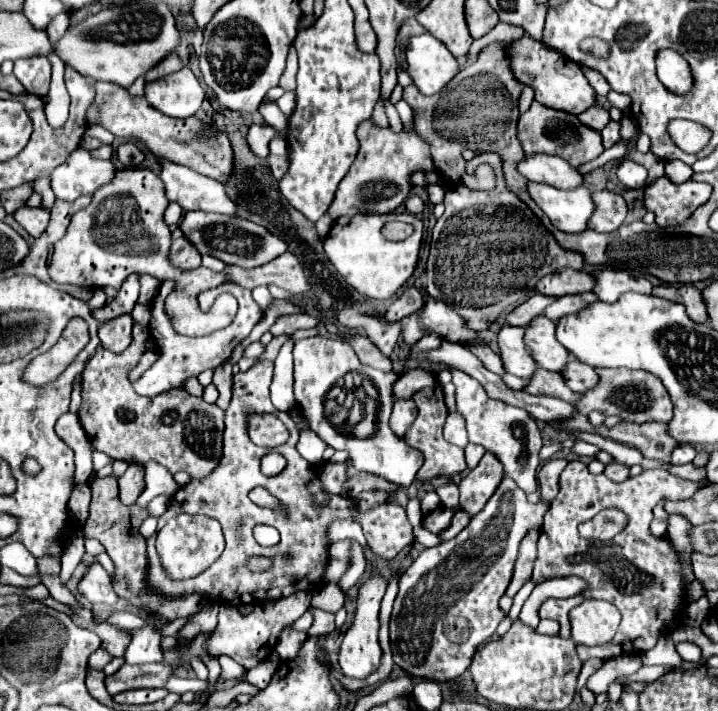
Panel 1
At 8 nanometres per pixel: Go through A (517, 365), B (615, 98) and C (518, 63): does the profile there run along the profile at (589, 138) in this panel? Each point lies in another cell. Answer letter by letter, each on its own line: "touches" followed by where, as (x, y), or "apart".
A: apart
B: apart
C: touches (554, 108)

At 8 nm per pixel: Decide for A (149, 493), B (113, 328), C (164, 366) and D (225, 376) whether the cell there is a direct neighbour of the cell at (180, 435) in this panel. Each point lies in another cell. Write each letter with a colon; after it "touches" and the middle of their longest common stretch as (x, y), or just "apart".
A: touches (160, 465)
B: touches (123, 349)
C: touches (141, 394)
D: touches (219, 406)

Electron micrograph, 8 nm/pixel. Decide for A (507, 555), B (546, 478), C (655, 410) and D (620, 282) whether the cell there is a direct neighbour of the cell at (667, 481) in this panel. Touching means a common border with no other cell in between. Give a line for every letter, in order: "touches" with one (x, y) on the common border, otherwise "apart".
A: touches (544, 515)
B: touches (558, 480)
C: apart
D: apart

